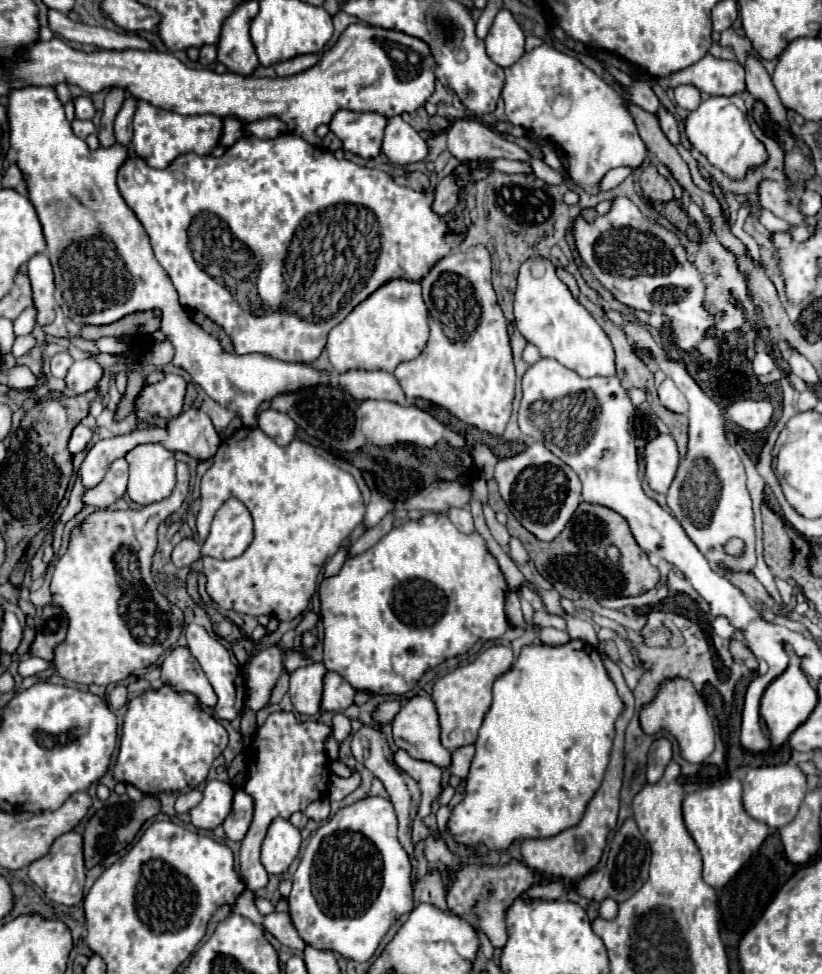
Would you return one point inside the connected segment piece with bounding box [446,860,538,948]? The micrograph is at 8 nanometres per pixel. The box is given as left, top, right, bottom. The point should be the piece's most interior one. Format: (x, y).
(483, 894)

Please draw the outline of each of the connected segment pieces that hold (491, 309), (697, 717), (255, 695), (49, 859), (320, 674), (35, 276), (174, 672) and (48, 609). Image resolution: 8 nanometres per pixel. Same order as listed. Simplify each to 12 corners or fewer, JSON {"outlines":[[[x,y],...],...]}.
{"outlines":[[[484,246],[422,280],[430,340],[394,376],[502,436],[516,372]],[[676,678],[642,708],[646,734],[664,728],[684,760],[714,750],[708,706],[692,682]],[[278,646],[264,648],[244,668],[246,706],[268,704],[282,668]],[[66,832],[28,866],[46,898],[82,900],[82,836]],[[326,666],[298,668],[290,676],[296,712],[316,716]],[[46,254],[30,258],[36,322],[54,320],[54,274]],[[174,648],[162,662],[160,680],[190,692],[202,706],[216,694],[188,648]],[[44,606],[30,654],[52,662],[68,632],[66,612]]]}

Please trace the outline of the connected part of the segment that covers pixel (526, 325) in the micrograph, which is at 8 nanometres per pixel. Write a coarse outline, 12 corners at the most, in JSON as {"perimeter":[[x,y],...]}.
{"perimeter":[[548,258],[522,264],[516,328],[582,378],[616,374],[606,332]]}

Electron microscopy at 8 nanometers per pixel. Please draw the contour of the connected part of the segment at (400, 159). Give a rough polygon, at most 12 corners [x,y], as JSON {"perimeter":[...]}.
{"perimeter":[[400,116],[388,120],[382,152],[392,164],[426,160],[430,146]]}

